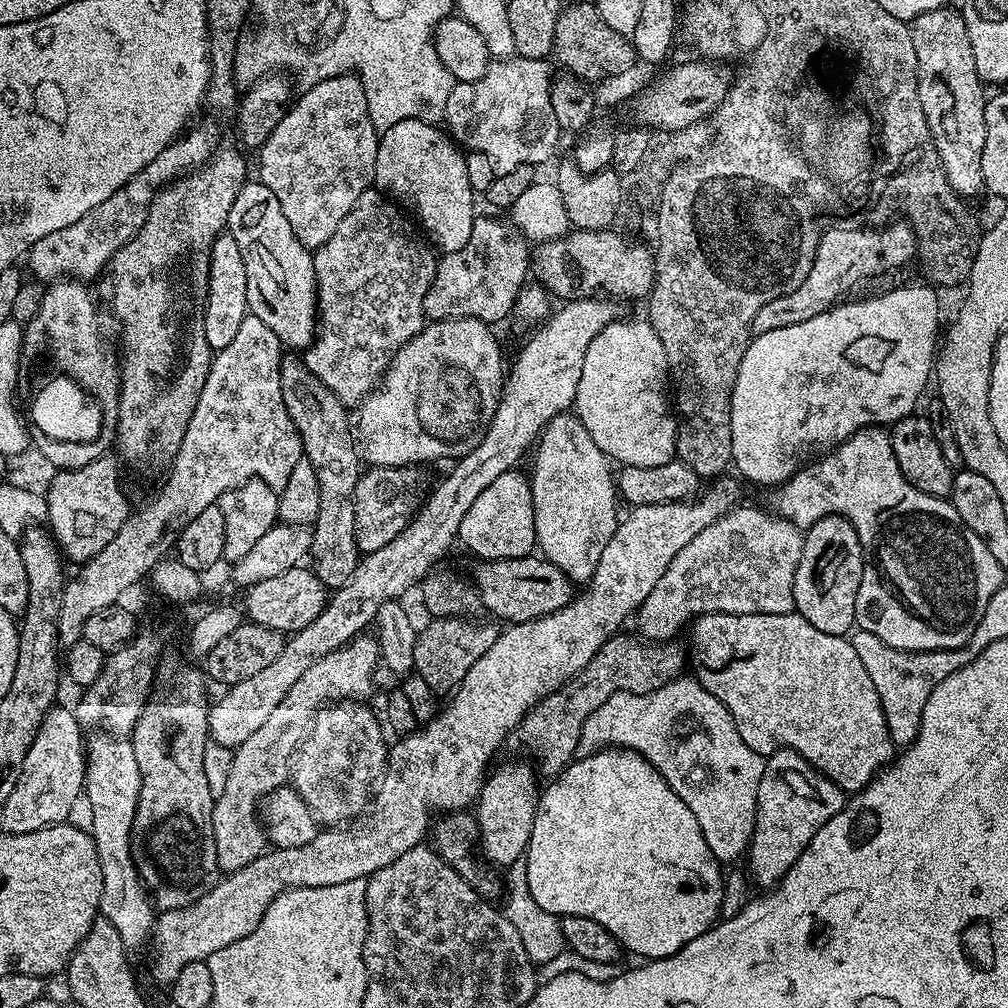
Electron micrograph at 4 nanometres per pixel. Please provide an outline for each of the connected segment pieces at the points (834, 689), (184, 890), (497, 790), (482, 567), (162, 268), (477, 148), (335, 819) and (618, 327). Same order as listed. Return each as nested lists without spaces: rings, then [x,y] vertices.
[[[793,610],[786,614],[726,614],[711,612],[705,616],[697,616],[690,625],[692,631],[692,648],[690,644],[690,660],[696,663],[695,679],[710,694],[714,694],[730,710],[734,718],[734,726],[738,726],[738,734],[742,734],[742,742],[750,746],[759,756],[769,757],[783,748],[792,748],[802,758],[806,758],[826,778],[830,778],[845,794],[855,794],[873,780],[883,768],[887,768],[894,759],[894,745],[890,738],[890,730],[886,726],[886,714],[882,714],[882,702],[878,698],[878,690],[874,690],[874,682],[870,682],[870,674],[866,674],[866,666],[862,666],[862,658],[858,658],[851,639],[834,634],[822,634],[822,630],[810,626],[806,618]]]
[[[161,659],[159,675],[173,675],[172,681],[160,696],[149,699],[130,733],[138,774],[142,774],[132,823],[132,861],[160,910],[178,910],[198,902],[214,887],[220,872],[212,825],[214,794],[204,769],[210,743],[206,676],[199,667],[179,668],[178,661]]]
[[[531,763],[528,764],[506,764],[497,772],[495,769],[485,779],[474,804],[474,815],[480,827],[479,847],[484,859],[496,866],[509,866],[528,851],[541,793],[541,789],[536,788],[537,769]]]
[[[539,554],[509,560],[486,560],[477,565],[474,583],[485,609],[508,624],[521,624],[554,614],[554,610],[562,610],[562,606],[566,606],[574,597],[573,581],[562,574],[558,566]]]
[[[217,147],[212,157],[202,167],[180,177],[179,180],[172,181],[163,190],[157,192],[156,197],[152,199],[152,205],[146,214],[146,222],[140,229],[140,233],[130,242],[126,242],[126,246],[119,248],[106,265],[108,296],[112,299],[112,308],[116,311],[117,322],[120,323],[120,348],[118,344],[120,396],[116,399],[116,439],[114,444],[117,449],[120,447],[119,459],[121,461],[129,460],[133,470],[141,472],[144,476],[158,475],[157,477],[159,477],[172,467],[172,460],[178,454],[178,446],[182,446],[186,426],[194,414],[194,406],[198,406],[202,386],[206,386],[206,378],[212,365],[214,349],[206,342],[206,330],[204,329],[204,302],[208,299],[208,271],[212,265],[212,247],[216,239],[227,229],[230,206],[234,206],[234,198],[238,198],[238,190],[242,190],[242,186],[250,179],[248,164],[244,161],[243,156],[245,153],[239,147],[236,148]]]
[[[514,55],[489,63],[486,74],[474,82],[453,83],[443,119],[452,139],[469,153],[486,154],[497,174],[527,163],[543,166],[555,154],[562,135],[551,108],[551,67],[548,60]]]
[[[349,698],[339,702],[329,703],[316,713],[308,735],[300,741],[296,755],[292,757],[290,765],[290,784],[296,793],[310,806],[317,821],[324,826],[340,826],[351,822],[358,816],[364,815],[370,804],[370,797],[374,792],[374,785],[383,773],[388,758],[389,745],[384,744],[385,729],[382,720],[367,708],[367,703],[357,702]]]
[[[618,318],[595,336],[583,359],[574,408],[611,461],[625,467],[662,466],[675,459],[679,423],[670,401],[669,362],[647,319]]]

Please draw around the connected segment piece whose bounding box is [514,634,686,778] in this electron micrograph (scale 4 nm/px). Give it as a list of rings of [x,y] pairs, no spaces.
[[[636,634],[624,635],[610,637],[573,680],[568,680],[561,688],[538,701],[516,727],[514,740],[533,756],[531,759],[541,777],[555,778],[572,763],[586,718],[590,718],[606,698],[619,692],[653,692],[685,671],[686,648],[676,644],[680,642],[653,642]]]

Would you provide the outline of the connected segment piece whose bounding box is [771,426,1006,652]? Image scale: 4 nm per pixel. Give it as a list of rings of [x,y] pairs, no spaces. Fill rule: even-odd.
[[[873,426],[858,430],[849,440],[843,440],[832,451],[825,452],[819,458],[813,459],[811,462],[805,464],[785,484],[779,485],[772,494],[773,505],[771,504],[771,507],[779,515],[783,516],[784,519],[791,520],[801,530],[807,530],[814,522],[818,522],[827,516],[844,516],[854,526],[854,530],[864,547],[866,568],[868,571],[866,583],[862,588],[862,599],[854,602],[856,628],[859,631],[874,634],[874,638],[882,638],[882,642],[886,642],[888,646],[894,646],[898,650],[929,652],[930,650],[961,648],[970,638],[970,634],[974,634],[978,622],[982,622],[982,614],[986,614],[986,605],[990,603],[990,598],[994,598],[994,594],[999,588],[1005,587],[1005,565],[1000,564],[998,558],[994,558],[994,554],[990,554],[990,550],[986,550],[986,542],[982,542],[982,538],[978,538],[978,534],[974,534],[974,530],[970,530],[970,526],[966,526],[966,522],[962,522],[962,514],[958,514],[958,510],[952,504],[951,499],[926,494],[922,490],[915,488],[904,477],[902,470],[898,466],[898,462],[894,458],[892,437],[883,427]]]

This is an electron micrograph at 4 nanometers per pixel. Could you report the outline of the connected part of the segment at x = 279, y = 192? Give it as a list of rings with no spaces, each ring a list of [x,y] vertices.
[[[349,74],[326,78],[295,97],[270,138],[260,145],[258,179],[278,198],[294,234],[307,248],[315,250],[338,230],[354,202],[373,187],[379,145],[380,132],[370,118],[360,77]]]

